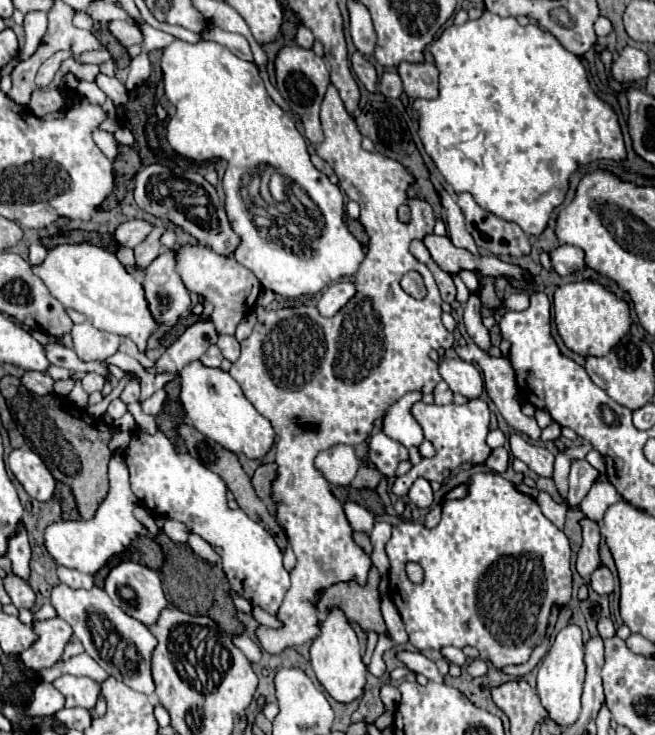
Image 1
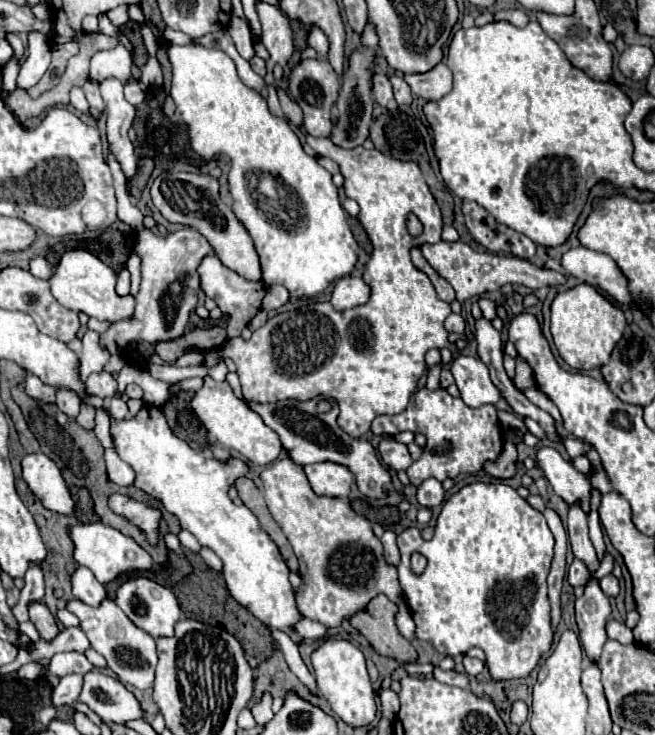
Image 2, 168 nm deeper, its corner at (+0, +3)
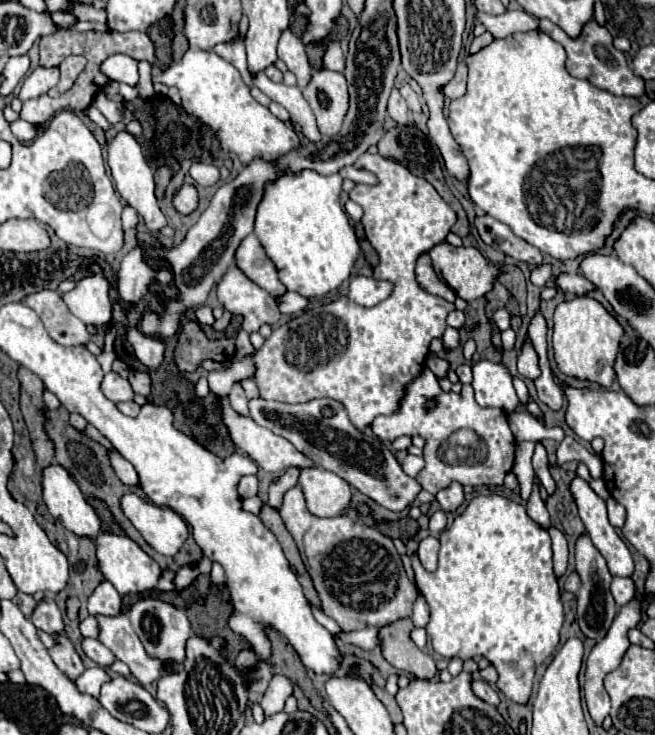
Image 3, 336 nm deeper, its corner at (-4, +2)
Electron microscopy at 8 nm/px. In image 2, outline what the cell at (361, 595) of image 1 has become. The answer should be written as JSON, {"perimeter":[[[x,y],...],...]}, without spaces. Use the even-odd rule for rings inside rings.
{"perimeter":[[[378,595],[370,601],[368,609],[356,613],[350,623],[368,639],[376,653],[396,659],[398,663],[412,663],[418,659],[418,653],[396,629],[396,613],[398,607],[386,595]]]}

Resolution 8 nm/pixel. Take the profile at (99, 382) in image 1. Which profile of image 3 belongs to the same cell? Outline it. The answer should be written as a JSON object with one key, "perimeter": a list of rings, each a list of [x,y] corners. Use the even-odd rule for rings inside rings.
{"perimeter":[[[114,372],[104,374],[104,380],[102,380],[100,388],[102,388],[104,396],[108,400],[112,400],[112,402],[126,402],[126,400],[132,400],[134,398],[134,392],[130,388],[130,382],[124,380],[124,378],[120,378]]]}

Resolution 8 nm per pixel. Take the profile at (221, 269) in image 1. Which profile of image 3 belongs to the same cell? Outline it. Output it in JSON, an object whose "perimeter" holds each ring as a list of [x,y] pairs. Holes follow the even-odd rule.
{"perimeter":[[[228,268],[224,272],[216,292],[220,304],[228,312],[240,314],[244,318],[242,328],[248,334],[258,332],[262,324],[276,324],[280,318],[276,300],[250,278],[246,278],[238,268]]]}

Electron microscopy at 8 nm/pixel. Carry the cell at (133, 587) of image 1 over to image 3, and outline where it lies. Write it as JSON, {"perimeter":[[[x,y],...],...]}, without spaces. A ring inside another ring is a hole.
{"perimeter":[[[140,598],[138,602],[134,602],[130,606],[128,616],[130,616],[130,622],[132,622],[138,638],[142,640],[146,652],[150,656],[160,658],[162,662],[174,660],[172,668],[180,670],[182,668],[182,660],[184,660],[186,640],[192,636],[192,628],[190,628],[190,622],[186,618],[186,612],[180,610],[180,608],[176,608],[174,604],[162,602],[158,598]]]}

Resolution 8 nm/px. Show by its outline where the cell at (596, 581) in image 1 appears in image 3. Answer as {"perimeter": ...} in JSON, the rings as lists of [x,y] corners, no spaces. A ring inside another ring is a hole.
{"perimeter":[[[614,576],[610,590],[612,590],[612,596],[614,596],[618,606],[624,606],[634,598],[634,582],[632,582],[632,578]]]}

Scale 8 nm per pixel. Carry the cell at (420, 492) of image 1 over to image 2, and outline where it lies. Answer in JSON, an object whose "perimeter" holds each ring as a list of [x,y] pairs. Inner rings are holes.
{"perimeter":[[[426,479],[426,483],[418,487],[418,503],[422,507],[436,507],[442,501],[444,501],[444,487],[440,481]]]}

